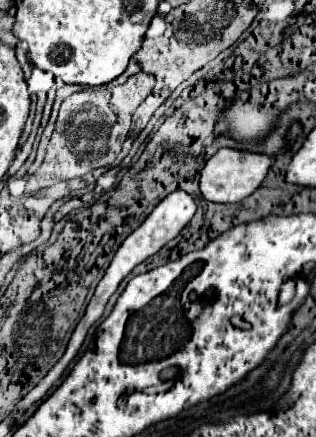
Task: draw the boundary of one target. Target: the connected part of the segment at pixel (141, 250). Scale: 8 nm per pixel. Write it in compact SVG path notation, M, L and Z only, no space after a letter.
M175 190L175 192L171 192L169 196L165 196L155 208L153 208L153 212L145 218L145 222L135 230L135 232L131 232L125 240L123 240L123 244L119 246L119 250L115 252L115 256L113 256L113 260L111 260L111 264L109 264L109 268L107 268L107 272L105 272L105 276L101 278L101 282L97 284L97 290L95 290L95 294L93 294L93 298L91 298L91 302L89 302L89 306L87 306L87 310L85 310L85 314L83 314L83 318L77 322L77 326L75 326L75 330L73 330L73 334L71 334L71 340L69 340L69 344L67 344L67 350L65 350L65 354L59 358L59 362L47 372L47 376L17 404L17 410L27 410L31 404L35 404L37 400L43 400L43 396L47 394L47 390L61 378L61 374L63 374L63 370L69 366L69 362L77 356L77 352L79 352L79 348L81 348L81 344L83 344L83 340L85 340L85 334L87 334L87 330L95 324L95 320L99 320L101 318L101 314L103 314L103 310L105 310L105 304L107 304L107 300L111 298L111 294L119 288L119 284L121 284L121 280L137 266L137 264L141 264L143 260L147 260L149 256L153 256L153 254L157 254L169 240L173 240L187 224L189 224L189 220L193 218L193 214L195 214L195 210L197 210L197 204L195 204L195 200L187 194L187 192L183 192L183 190Z

